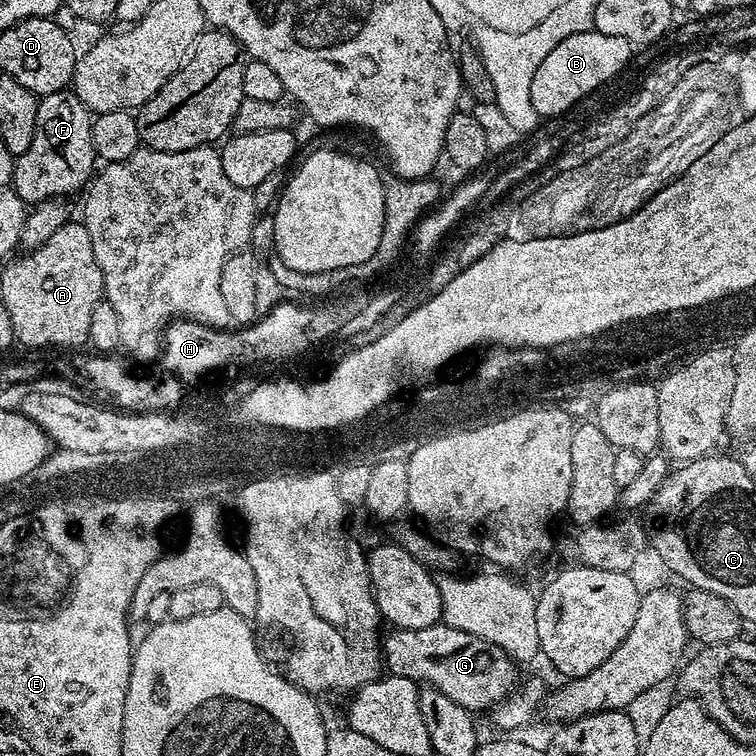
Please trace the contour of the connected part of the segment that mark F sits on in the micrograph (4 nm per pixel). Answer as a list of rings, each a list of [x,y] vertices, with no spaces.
[[[71,90],[55,92],[49,96],[41,96],[38,100],[38,118],[34,126],[34,139],[31,140],[26,154],[15,157],[12,165],[11,189],[24,200],[25,205],[40,204],[43,200],[68,198],[71,192],[76,192],[85,187],[94,175],[98,164],[98,157],[92,145],[93,113],[76,97]]]

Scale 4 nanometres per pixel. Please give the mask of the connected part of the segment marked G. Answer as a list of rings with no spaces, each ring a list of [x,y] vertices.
[[[446,623],[426,626],[422,630],[392,630],[382,640],[382,660],[394,676],[411,676],[436,687],[458,706],[469,710],[489,709],[500,703],[517,687],[517,661],[489,640]]]

